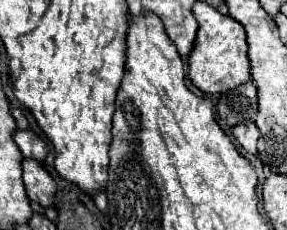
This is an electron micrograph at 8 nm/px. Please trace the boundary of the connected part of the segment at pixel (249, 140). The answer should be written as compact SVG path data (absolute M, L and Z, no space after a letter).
M248 123L248 125L238 125L232 129L234 133L234 139L248 151L248 153L258 153L256 149L256 141L260 139L260 133L258 133L258 127L254 123Z

